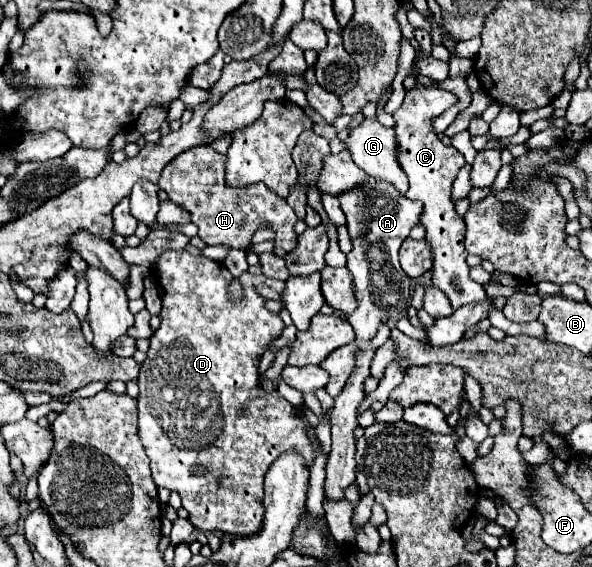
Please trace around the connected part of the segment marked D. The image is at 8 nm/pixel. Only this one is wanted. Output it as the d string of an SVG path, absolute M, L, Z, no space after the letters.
M184 249L164 251L156 261L156 275L166 291L166 299L162 299L160 327L150 339L148 357L138 377L138 437L150 459L152 479L158 487L180 495L182 507L188 511L188 521L198 531L218 531L236 537L256 535L264 519L262 497L268 467L290 449L304 457L306 467L314 463L312 441L294 407L276 391L266 393L258 385L258 361L266 345L282 333L284 323L264 307L266 301L254 291L254 285L266 283L282 293L284 281L246 271L240 275L244 295L240 301L232 301L228 295L232 273L216 261L194 257Z

